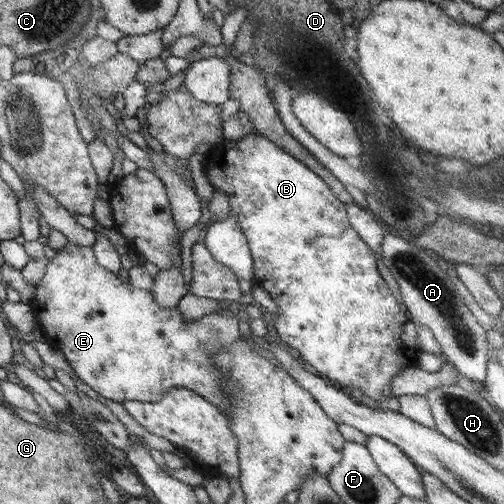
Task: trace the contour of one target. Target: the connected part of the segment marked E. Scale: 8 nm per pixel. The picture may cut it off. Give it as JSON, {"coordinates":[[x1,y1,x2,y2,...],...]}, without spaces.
{"coordinates":[[70,241,48,260,46,273,35,286,34,298,29,305,45,333,46,342,60,350,79,378,100,396,118,403,126,400,156,403,170,389,182,387,200,394,225,415,228,413,228,394,224,392,224,384,220,384,222,376,214,355,241,337,238,316,234,315,238,313,235,306,232,313,215,312,196,321,187,321,178,305,160,308,152,290,132,286,123,274,110,272,99,265,92,247]]}

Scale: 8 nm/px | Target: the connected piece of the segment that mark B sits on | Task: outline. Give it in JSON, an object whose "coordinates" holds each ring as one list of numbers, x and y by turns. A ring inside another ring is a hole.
{"coordinates":[[250,133,239,140,222,140,213,146,206,161,203,163,204,175,208,179,208,183,214,187,214,192,222,191,228,195,230,201,230,218,236,218,242,227,242,233,246,235,248,248,252,255,252,263,254,263,254,278,250,280,253,287,260,287,266,290,272,300,276,303,277,311,272,314,274,328,278,333,281,342,286,342,288,346,298,350,305,364,313,366,319,376,328,380,328,382,339,382,346,390,350,391,353,387,358,387,363,394,370,396,376,403,385,401,392,403,392,379,410,366,416,366,418,357,424,350,420,348,418,342,419,326,412,321,409,312,401,310,401,304,398,302,392,288,385,282,383,276,378,270,376,255,374,251,360,238,360,235,352,228,347,218,346,205,340,202,334,196,331,188,320,178,315,172,312,172,296,157,290,156,283,149,278,148,271,140,260,136,257,133]]}

